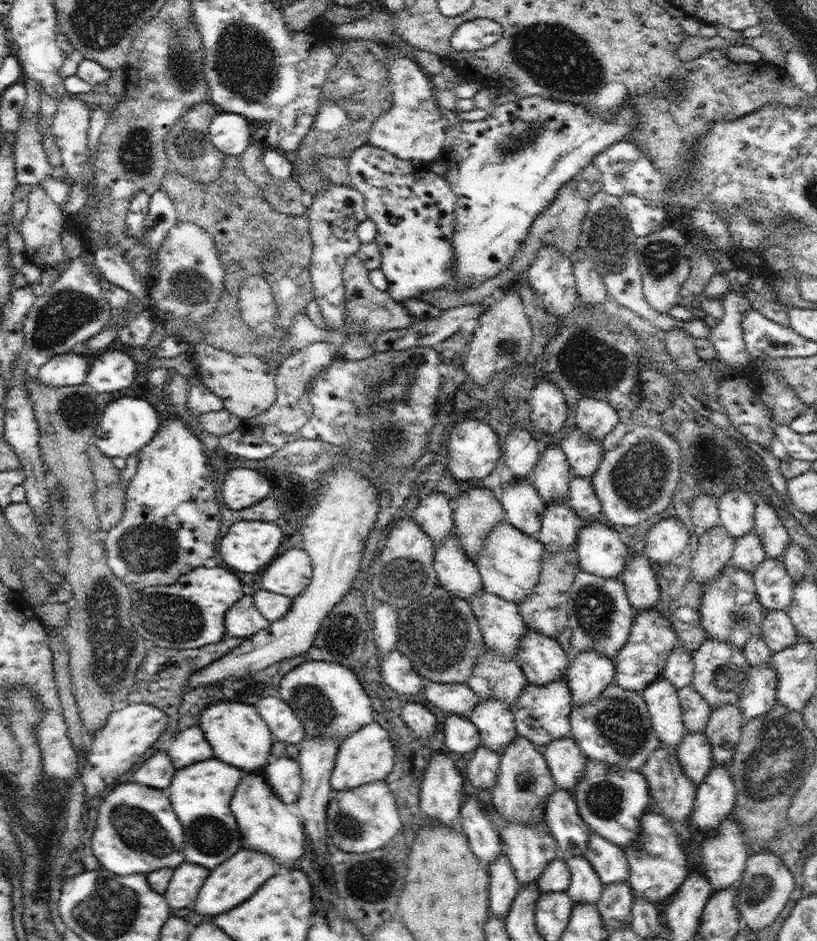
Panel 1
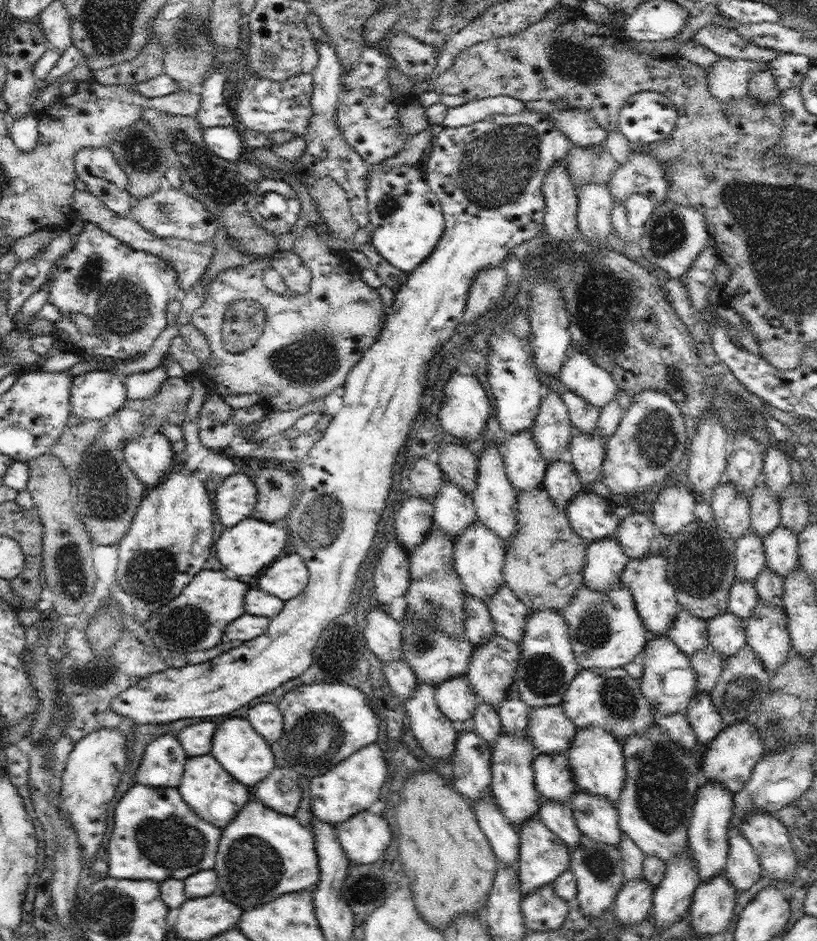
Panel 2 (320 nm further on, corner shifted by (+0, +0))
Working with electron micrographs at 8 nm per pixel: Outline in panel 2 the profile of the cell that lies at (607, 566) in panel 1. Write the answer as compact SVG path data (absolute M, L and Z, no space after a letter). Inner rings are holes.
M589 490L572 497L565 511L570 528L588 544L616 536L621 524L614 506L604 497Z

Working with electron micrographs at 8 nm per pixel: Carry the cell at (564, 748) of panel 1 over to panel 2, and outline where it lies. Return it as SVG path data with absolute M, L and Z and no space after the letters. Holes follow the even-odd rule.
M562 705L541 706L532 709L527 726L528 736L539 753L566 753L576 738L577 726L564 714Z

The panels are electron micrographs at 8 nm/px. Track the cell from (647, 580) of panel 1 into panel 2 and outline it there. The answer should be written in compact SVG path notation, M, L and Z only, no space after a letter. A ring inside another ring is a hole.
M638 512L621 521L616 537L630 559L641 559L652 551L655 542L654 529L651 518Z

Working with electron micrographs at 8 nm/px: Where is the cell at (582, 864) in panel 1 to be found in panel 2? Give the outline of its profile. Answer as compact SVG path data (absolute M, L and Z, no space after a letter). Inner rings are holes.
M541 797L541 805L536 815L564 841L570 852L579 845L581 832L570 804L548 801Z

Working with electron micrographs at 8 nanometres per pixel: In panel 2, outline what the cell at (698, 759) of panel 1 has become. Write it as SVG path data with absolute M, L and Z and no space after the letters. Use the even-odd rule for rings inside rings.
M696 693L686 714L700 744L710 744L724 728L723 718L708 693Z

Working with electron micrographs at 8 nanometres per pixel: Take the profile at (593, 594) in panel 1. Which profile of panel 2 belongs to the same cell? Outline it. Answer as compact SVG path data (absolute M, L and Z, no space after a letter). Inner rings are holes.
M616 536L592 541L587 548L583 570L584 585L600 594L616 590L629 559Z

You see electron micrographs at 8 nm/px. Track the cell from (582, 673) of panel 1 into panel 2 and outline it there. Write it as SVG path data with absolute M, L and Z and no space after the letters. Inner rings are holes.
M583 582L578 589L576 598L572 599L560 613L567 620L570 642L572 643L573 653L580 669L594 670L626 667L642 655L648 643L648 632L644 626L642 617L639 616L636 610L634 598L630 590L622 582L616 590L610 590L608 594L591 591Z

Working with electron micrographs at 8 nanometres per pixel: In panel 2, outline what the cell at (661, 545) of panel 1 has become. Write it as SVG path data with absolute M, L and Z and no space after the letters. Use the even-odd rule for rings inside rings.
M677 481L663 487L653 502L651 520L654 526L662 529L662 534L672 536L697 521L694 505L698 498L688 486L682 486Z

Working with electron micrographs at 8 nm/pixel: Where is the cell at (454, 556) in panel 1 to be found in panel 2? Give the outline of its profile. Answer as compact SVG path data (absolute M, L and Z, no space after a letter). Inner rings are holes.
M444 480L432 503L433 525L443 530L452 542L477 520L472 495L458 488L452 480Z

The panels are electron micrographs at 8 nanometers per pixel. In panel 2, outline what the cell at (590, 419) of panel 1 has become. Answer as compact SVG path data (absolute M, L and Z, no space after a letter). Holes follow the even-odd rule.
M582 351L569 352L558 376L566 388L600 410L617 394L612 374Z

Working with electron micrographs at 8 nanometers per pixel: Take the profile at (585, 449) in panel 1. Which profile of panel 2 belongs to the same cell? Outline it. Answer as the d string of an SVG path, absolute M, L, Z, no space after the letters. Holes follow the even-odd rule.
M566 388L561 397L569 410L569 417L574 432L597 435L599 428L597 422L601 413L598 407L592 406L585 401L585 398L577 395L573 390Z

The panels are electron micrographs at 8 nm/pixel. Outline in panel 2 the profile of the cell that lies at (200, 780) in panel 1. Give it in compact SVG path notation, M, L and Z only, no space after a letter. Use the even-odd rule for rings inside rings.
M196 756L186 762L184 778L177 786L182 798L189 804L193 811L205 821L219 826L227 827L232 819L236 818L237 812L242 810L248 802L250 790L248 786L232 778L212 756Z

